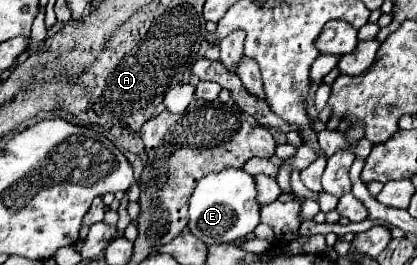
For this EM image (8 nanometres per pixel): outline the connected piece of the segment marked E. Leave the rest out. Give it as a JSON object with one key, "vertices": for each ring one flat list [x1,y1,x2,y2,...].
{"vertices":[[229,168,207,174,191,194,189,230,207,246,243,238,251,234,257,224,259,224,259,216,257,216,257,200,255,200,255,182,253,176,243,170]]}

